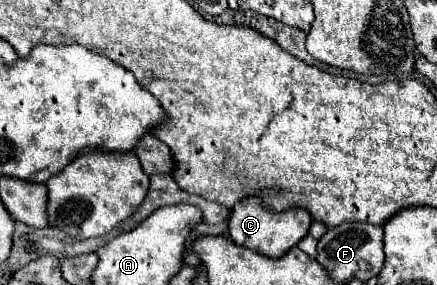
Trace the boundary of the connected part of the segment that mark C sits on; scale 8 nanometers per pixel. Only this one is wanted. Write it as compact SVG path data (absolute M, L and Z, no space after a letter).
M247 198L237 202L237 206L229 214L229 236L237 246L245 246L253 252L265 254L269 258L281 258L289 248L297 246L299 240L303 240L309 232L311 216L309 212L301 208L291 208L281 214L273 214L271 210L265 210L257 198Z

